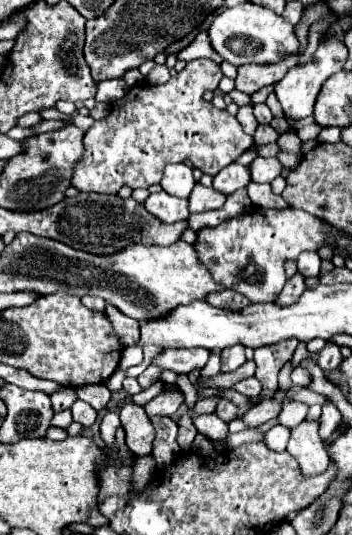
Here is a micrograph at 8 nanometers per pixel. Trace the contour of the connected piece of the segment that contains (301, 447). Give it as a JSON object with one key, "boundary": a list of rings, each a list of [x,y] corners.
{"boundary":[[[320,419],[302,421],[300,425],[290,429],[286,451],[300,463],[304,475],[318,475],[330,463],[326,445],[318,435],[318,427],[320,427]]]}

